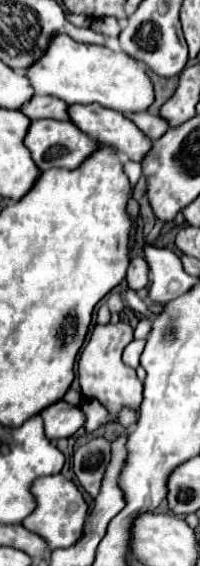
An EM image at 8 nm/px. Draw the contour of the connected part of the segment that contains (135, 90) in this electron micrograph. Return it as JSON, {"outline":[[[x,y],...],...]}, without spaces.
{"outline":[[[56,35],[46,55],[26,71],[38,95],[52,95],[66,103],[100,103],[122,113],[140,113],[154,103],[154,85],[146,67],[126,55],[100,45],[76,43],[68,35]]]}

